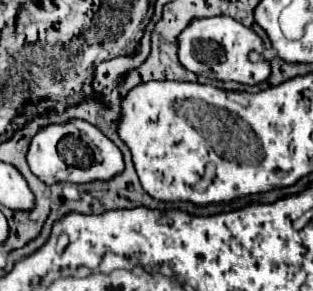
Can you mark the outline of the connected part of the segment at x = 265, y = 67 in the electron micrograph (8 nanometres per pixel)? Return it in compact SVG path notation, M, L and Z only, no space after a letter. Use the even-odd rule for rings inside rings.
M211 16L211 18L197 18L191 20L183 32L177 36L177 58L181 60L181 66L187 68L193 74L201 74L205 78L213 80L235 80L241 84L259 84L269 74L269 62L251 62L249 52L263 52L261 38L245 28L241 22L229 18L229 16Z

